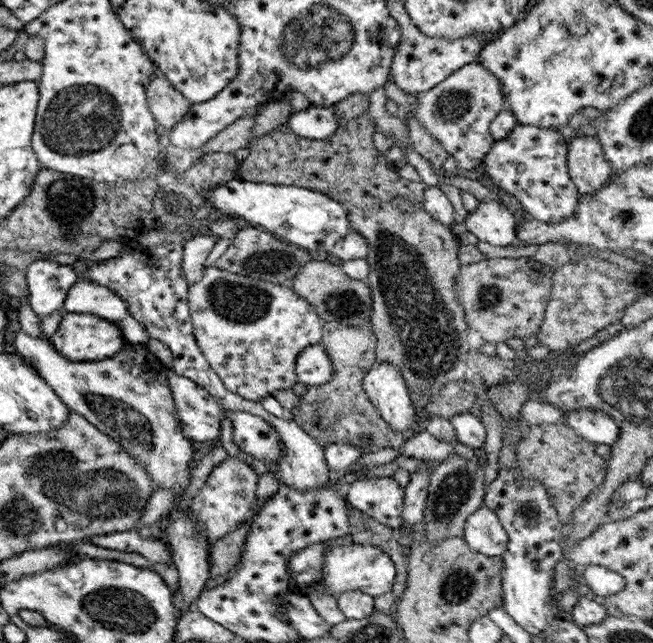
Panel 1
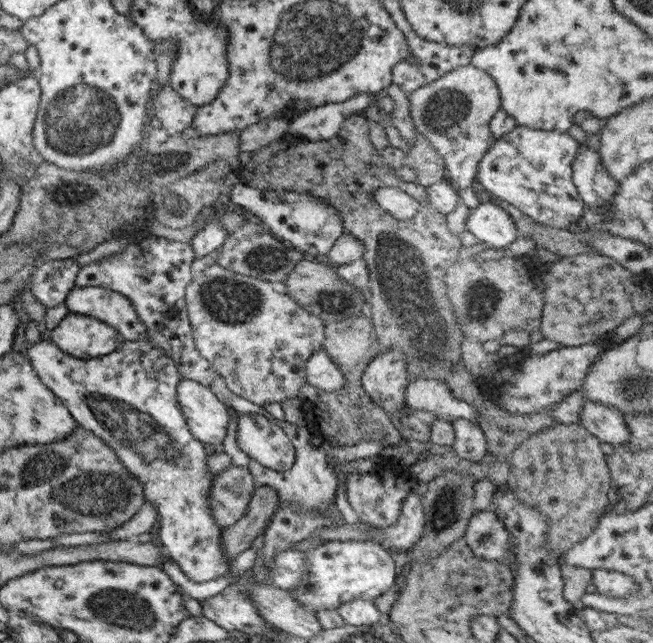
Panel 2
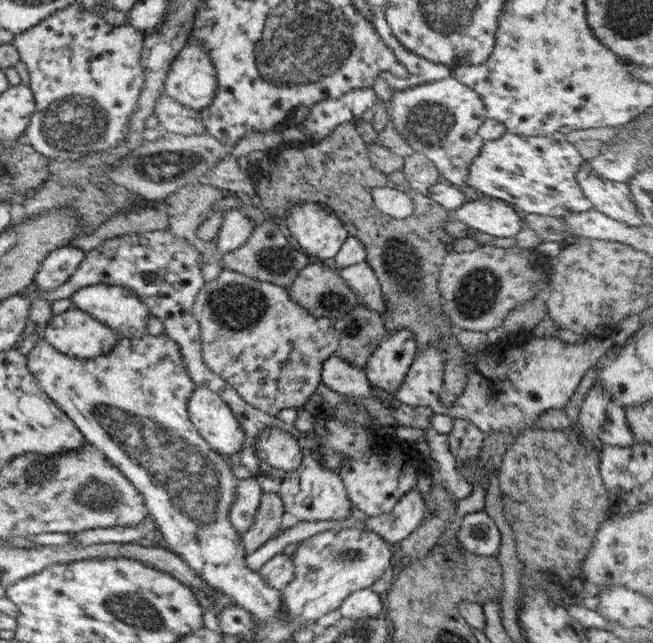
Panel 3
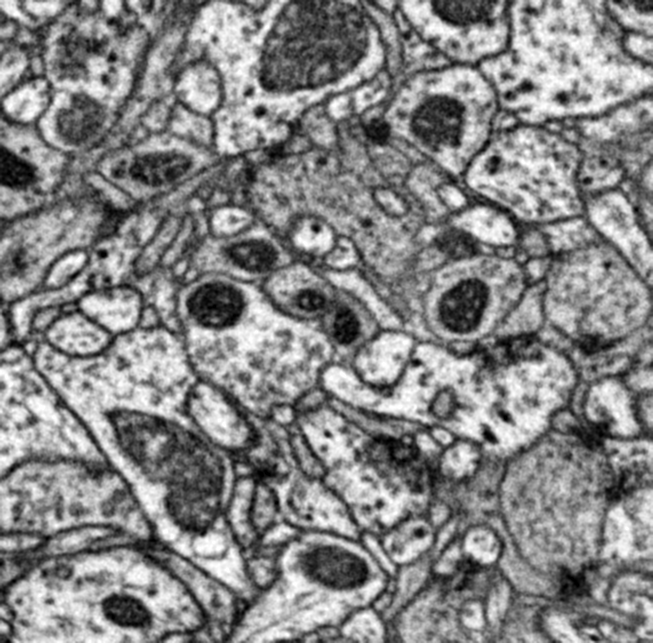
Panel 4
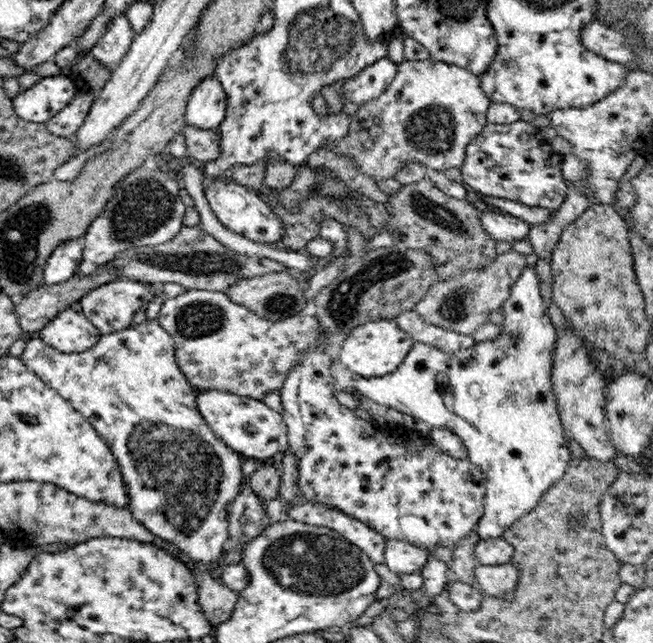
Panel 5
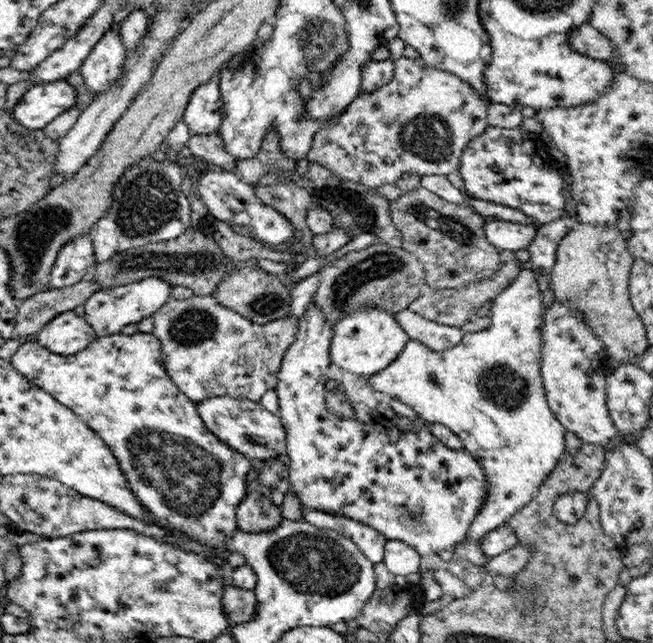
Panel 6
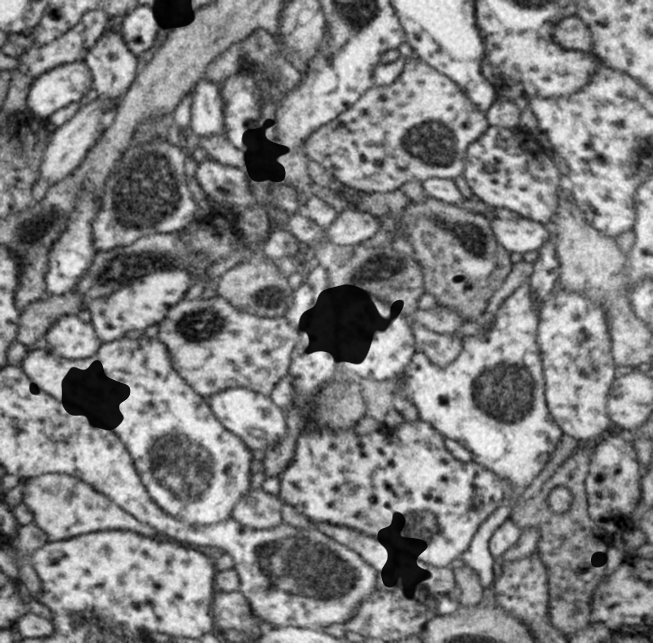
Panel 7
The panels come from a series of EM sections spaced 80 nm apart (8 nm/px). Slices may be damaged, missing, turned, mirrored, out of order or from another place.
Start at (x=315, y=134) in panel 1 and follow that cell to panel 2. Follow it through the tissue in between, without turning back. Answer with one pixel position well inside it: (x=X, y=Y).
(x=321, y=123)

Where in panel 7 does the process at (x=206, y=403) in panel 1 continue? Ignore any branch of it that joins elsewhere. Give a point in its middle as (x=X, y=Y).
(x=259, y=424)

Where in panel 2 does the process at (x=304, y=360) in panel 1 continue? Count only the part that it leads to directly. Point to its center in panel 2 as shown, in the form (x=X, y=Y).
(x=320, y=371)

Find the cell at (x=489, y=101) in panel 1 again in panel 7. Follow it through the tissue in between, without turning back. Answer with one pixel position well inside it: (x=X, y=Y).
(x=414, y=130)

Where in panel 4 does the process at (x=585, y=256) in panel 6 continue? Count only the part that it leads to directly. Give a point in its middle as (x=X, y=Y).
(x=592, y=295)

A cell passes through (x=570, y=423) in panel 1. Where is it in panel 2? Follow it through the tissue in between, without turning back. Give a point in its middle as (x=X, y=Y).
(x=606, y=424)

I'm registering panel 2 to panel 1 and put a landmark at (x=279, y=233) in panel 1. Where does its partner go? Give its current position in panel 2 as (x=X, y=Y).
(x=279, y=233)

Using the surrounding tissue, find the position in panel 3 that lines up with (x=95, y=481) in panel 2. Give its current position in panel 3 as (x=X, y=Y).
(x=97, y=483)

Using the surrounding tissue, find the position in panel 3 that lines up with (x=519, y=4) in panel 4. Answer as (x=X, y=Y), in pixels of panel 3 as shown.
(x=500, y=22)

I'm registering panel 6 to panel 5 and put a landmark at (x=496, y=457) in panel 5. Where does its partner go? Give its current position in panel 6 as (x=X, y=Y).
(x=489, y=443)

